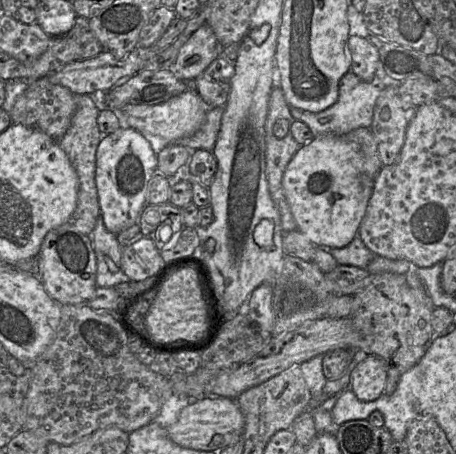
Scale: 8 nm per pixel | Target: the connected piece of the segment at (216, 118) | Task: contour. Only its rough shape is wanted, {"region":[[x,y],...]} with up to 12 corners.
{"region":[[224,107],[208,108],[198,131],[171,144],[212,151]]}

